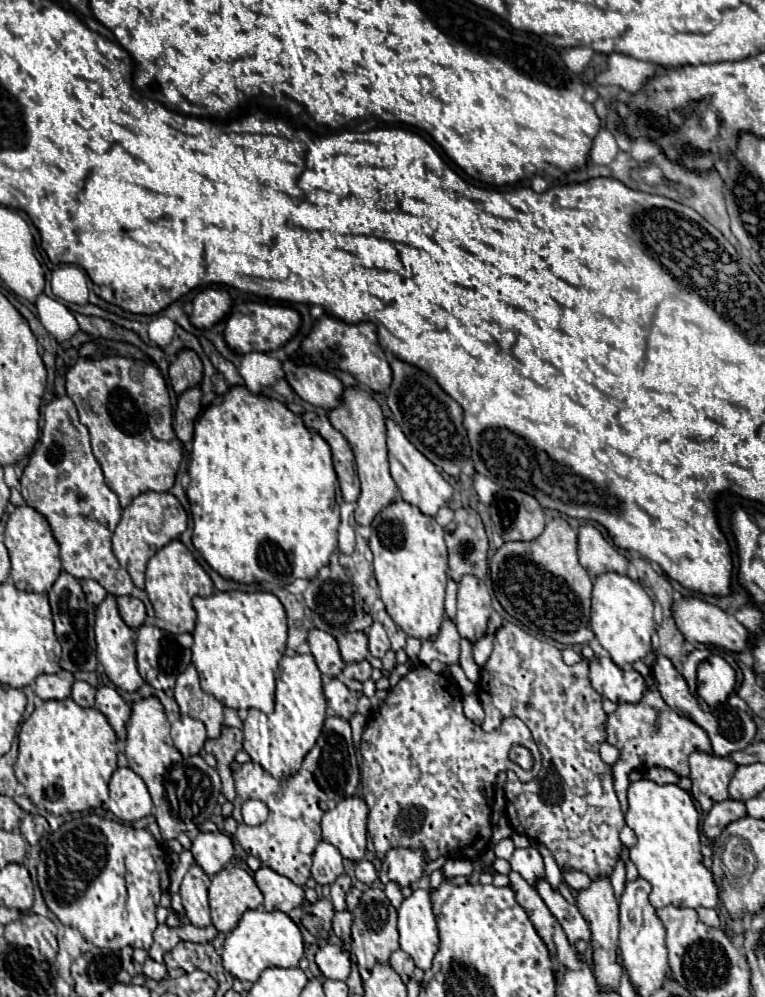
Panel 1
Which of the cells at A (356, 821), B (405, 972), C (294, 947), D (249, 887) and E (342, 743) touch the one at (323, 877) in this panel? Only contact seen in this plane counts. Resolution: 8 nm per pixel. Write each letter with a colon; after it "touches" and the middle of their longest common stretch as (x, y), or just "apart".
A: touches (334, 847)
B: apart
C: apart
D: apart
E: touches (312, 858)

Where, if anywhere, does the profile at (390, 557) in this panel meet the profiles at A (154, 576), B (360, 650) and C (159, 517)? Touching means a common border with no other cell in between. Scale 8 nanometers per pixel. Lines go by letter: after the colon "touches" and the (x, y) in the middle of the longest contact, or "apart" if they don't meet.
A: apart
B: apart
C: apart

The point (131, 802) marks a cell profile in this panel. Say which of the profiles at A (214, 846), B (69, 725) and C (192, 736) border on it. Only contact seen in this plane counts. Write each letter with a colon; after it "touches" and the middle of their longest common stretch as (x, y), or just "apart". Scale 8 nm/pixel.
A: apart
B: touches (111, 775)
C: apart

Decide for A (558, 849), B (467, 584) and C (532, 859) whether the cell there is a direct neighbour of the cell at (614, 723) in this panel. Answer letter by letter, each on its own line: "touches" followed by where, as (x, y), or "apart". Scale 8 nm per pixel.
A: touches (615, 791)
B: apart
C: apart

